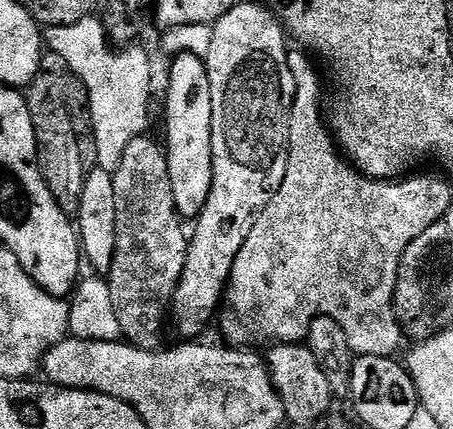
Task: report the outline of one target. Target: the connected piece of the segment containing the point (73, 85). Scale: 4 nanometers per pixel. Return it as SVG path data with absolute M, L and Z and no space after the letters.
M45 52L42 53L37 75L29 81L27 101L37 137L37 162L41 165L43 180L47 184L47 188L51 188L51 196L55 196L62 212L75 216L79 212L79 200L83 196L83 184L87 173L85 154L81 151L81 133L84 130L86 133L91 122L87 109L85 85L79 80L79 76L75 76L75 72L71 72L71 68L67 64L67 60L63 60L63 56Z

